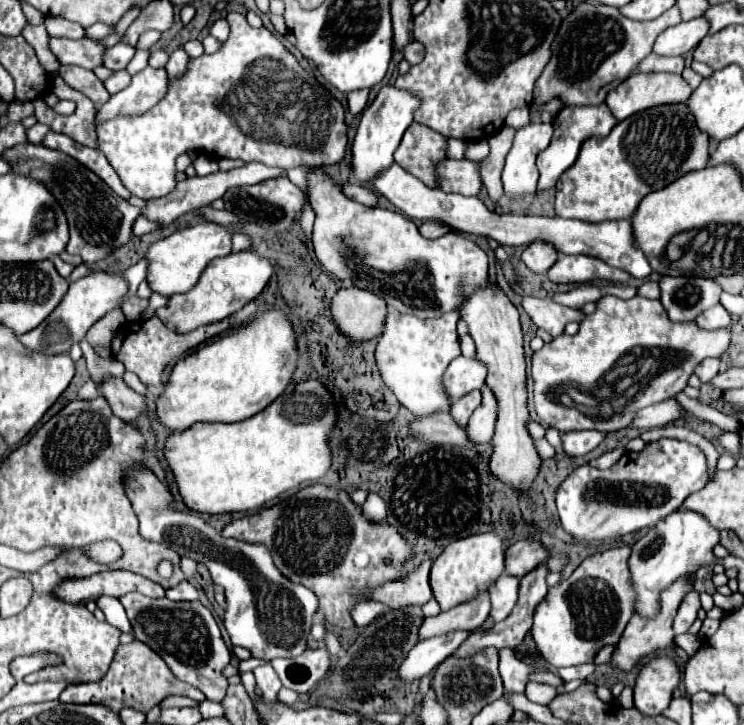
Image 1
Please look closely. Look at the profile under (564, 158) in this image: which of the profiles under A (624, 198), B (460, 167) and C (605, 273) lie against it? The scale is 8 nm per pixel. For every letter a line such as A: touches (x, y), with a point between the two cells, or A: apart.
A: touches (580, 148)
B: apart
C: apart

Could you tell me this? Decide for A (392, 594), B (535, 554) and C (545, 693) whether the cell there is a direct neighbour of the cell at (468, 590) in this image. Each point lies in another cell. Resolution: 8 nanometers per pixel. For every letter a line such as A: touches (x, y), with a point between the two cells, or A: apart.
A: touches (430, 585)
B: touches (503, 560)
C: apart

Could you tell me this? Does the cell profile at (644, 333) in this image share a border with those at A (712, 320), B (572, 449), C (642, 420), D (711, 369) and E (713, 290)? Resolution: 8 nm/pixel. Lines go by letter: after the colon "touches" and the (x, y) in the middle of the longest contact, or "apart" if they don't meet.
A: touches (710, 329)
B: touches (586, 429)
C: touches (645, 407)
D: touches (705, 359)
E: touches (669, 317)

